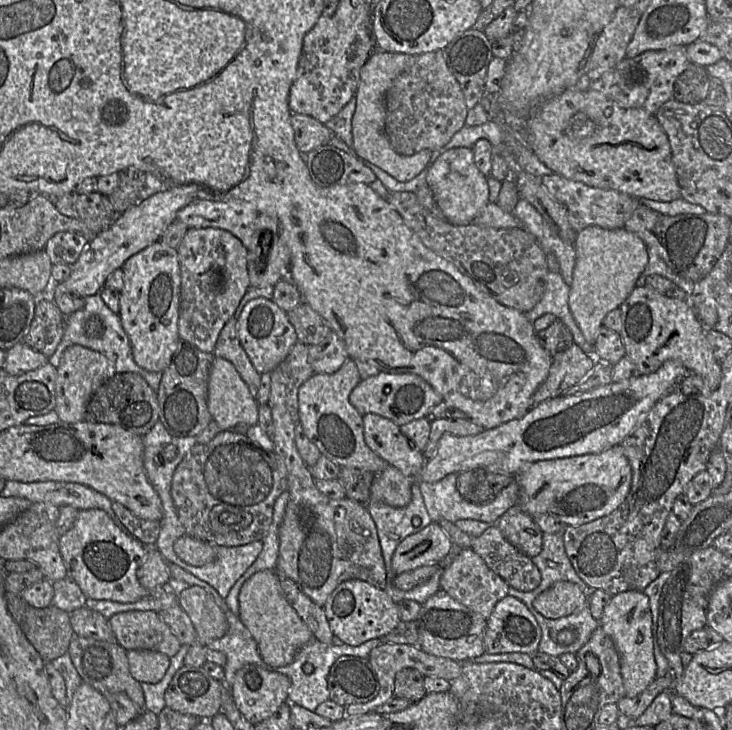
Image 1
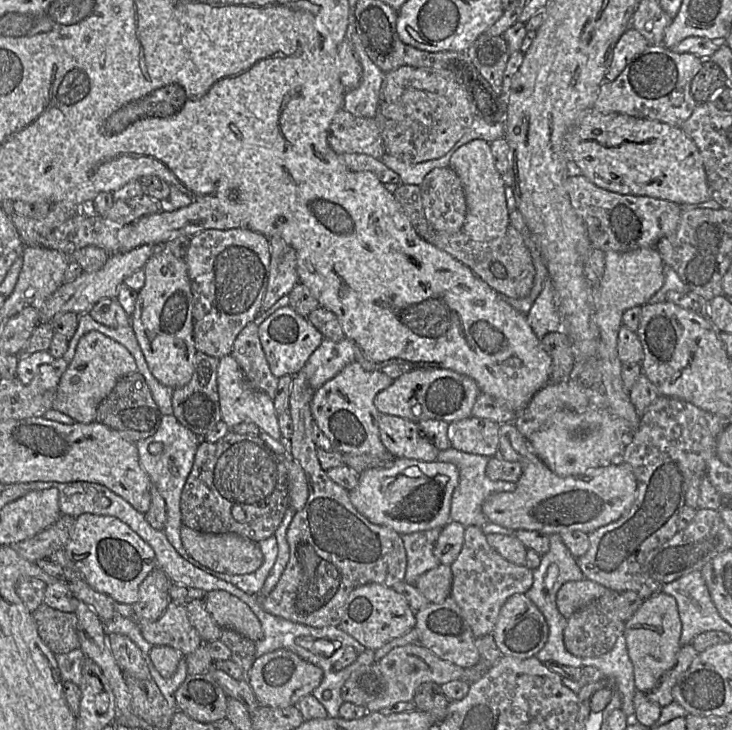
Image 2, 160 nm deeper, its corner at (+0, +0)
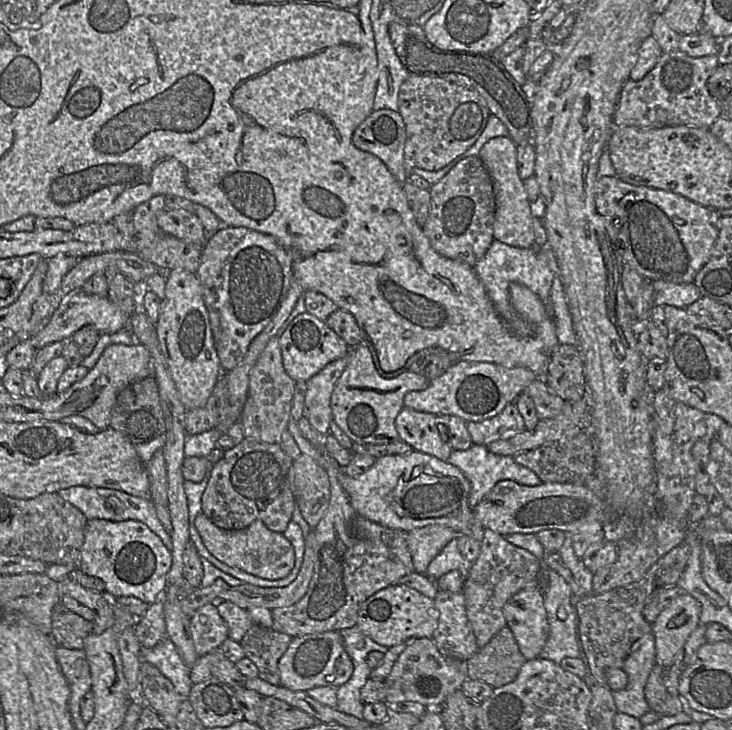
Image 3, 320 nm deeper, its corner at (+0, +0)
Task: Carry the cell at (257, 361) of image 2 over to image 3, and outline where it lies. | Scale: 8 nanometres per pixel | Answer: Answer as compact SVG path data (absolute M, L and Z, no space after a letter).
M278 337L270 339L249 374L249 393L240 420L246 437L280 445L291 420L295 383L285 371Z

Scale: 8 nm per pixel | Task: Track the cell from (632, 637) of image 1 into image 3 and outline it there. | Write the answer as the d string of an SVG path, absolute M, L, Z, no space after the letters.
M682 592L659 614L651 624L657 666L669 669L681 661L687 639L700 625L700 613L700 603Z

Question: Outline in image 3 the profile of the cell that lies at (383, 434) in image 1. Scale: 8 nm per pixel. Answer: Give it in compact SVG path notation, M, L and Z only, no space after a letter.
M404 407L395 419L395 427L400 440L409 444L415 451L432 455L442 461L447 461L453 451L446 441L445 426L438 423L437 415L435 414L419 412Z

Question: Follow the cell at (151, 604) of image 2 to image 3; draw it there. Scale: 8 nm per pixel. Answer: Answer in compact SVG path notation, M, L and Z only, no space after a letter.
M162 599L151 603L145 614L133 627L135 635L143 647L153 647L166 634L166 623Z

